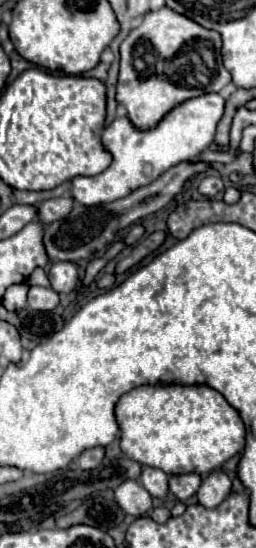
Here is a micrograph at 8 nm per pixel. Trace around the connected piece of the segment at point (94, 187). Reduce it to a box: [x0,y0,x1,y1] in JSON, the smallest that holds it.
[71,94,225,206]

